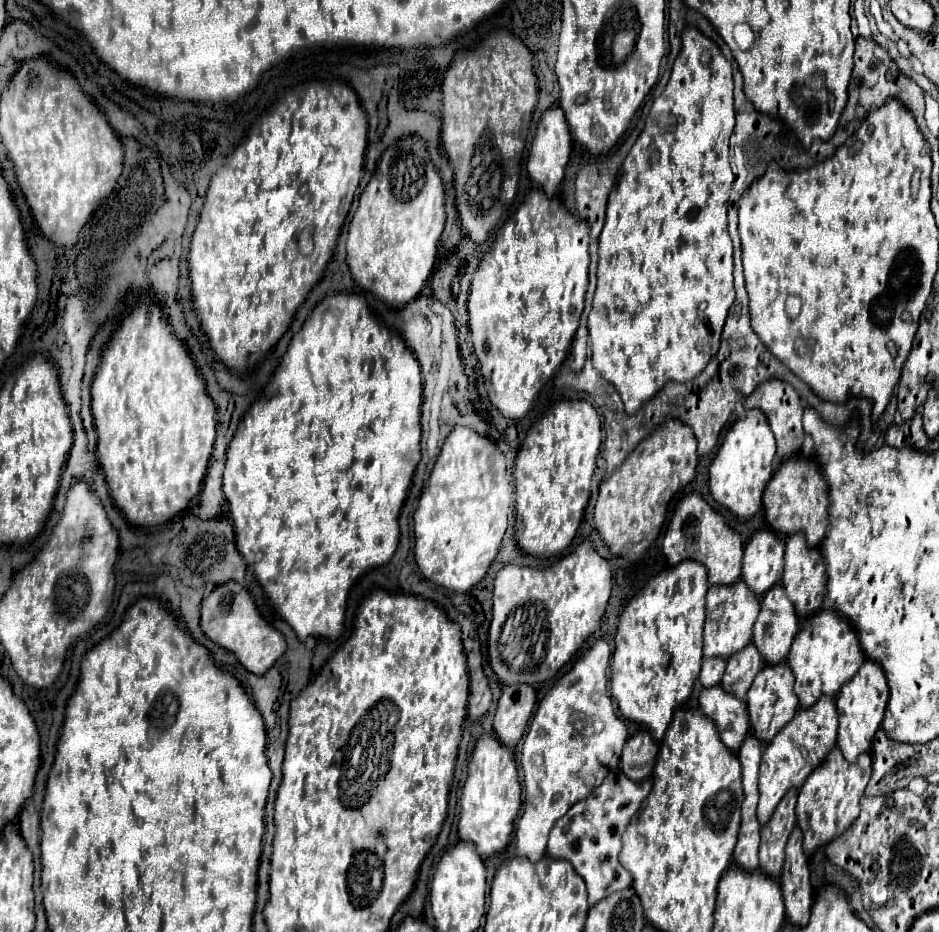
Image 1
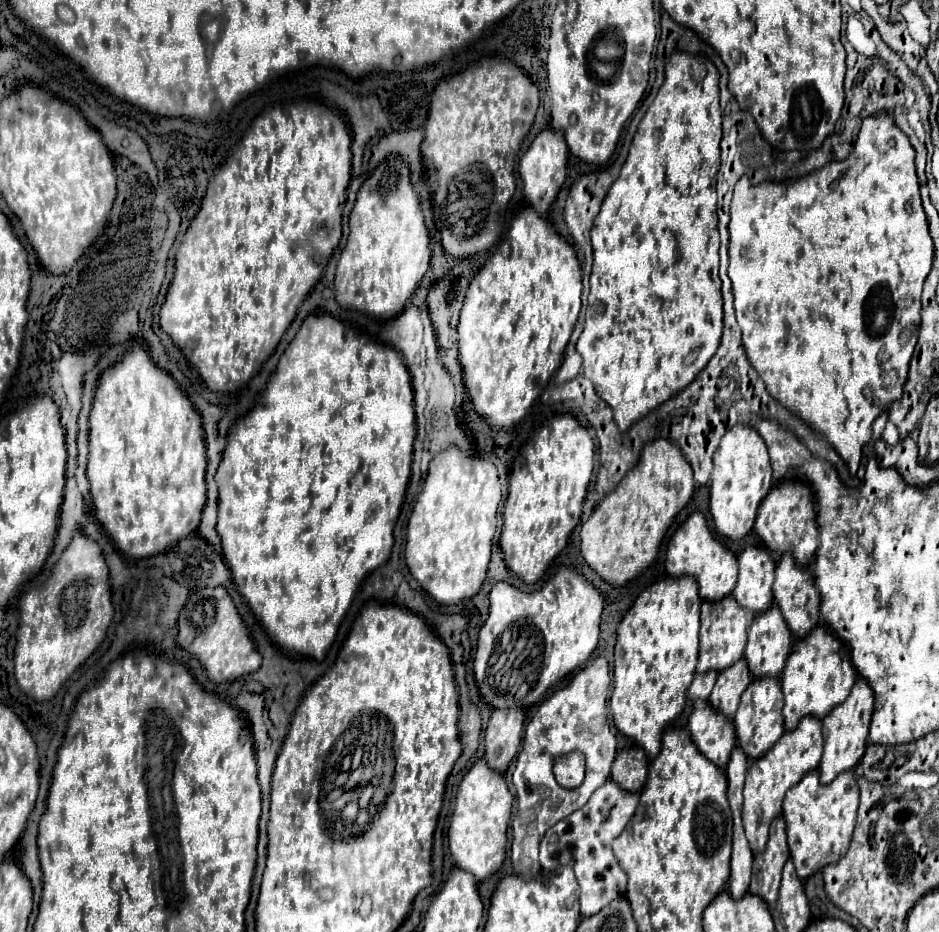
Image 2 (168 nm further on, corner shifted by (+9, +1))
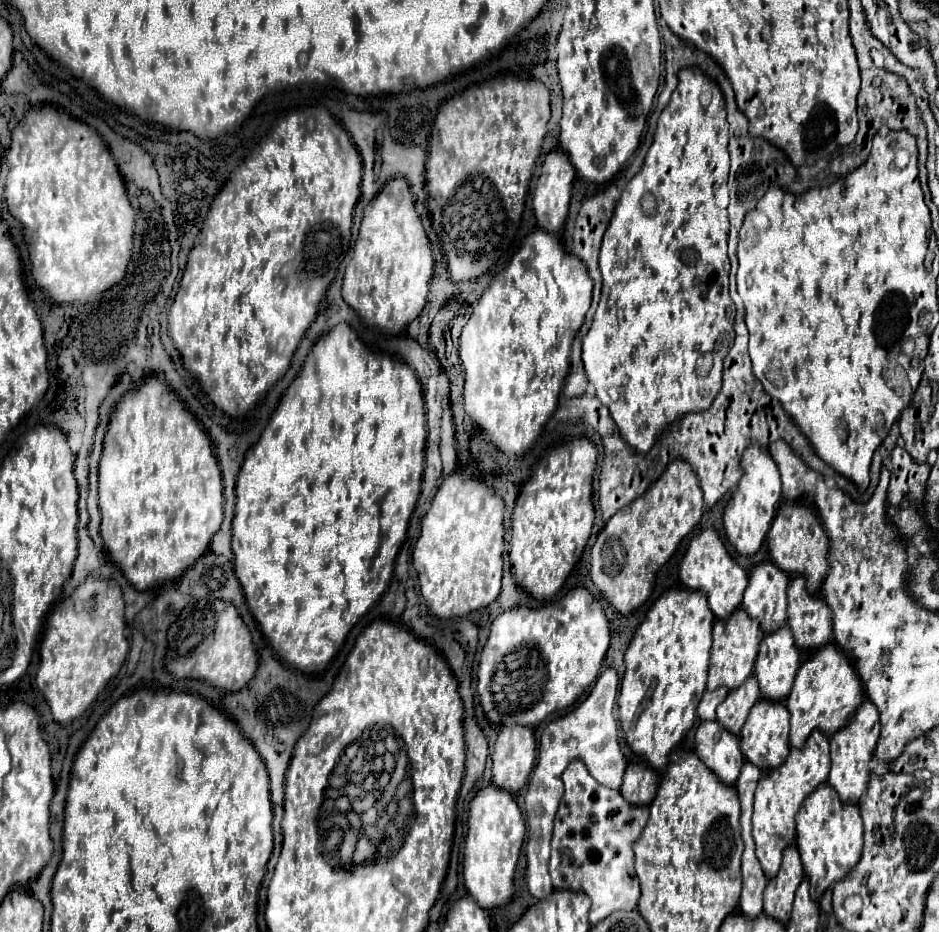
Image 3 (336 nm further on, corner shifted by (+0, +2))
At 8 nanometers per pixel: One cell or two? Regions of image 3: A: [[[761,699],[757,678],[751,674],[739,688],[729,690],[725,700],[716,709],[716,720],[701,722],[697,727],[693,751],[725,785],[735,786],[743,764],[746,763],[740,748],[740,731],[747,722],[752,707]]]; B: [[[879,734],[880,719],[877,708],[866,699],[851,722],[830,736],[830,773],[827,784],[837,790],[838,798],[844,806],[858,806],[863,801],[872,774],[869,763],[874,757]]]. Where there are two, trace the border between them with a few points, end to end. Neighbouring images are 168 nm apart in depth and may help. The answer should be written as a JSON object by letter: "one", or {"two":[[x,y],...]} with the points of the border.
{"A":{"two":[[715,720],[727,730],[739,736]]},"B":"one"}

